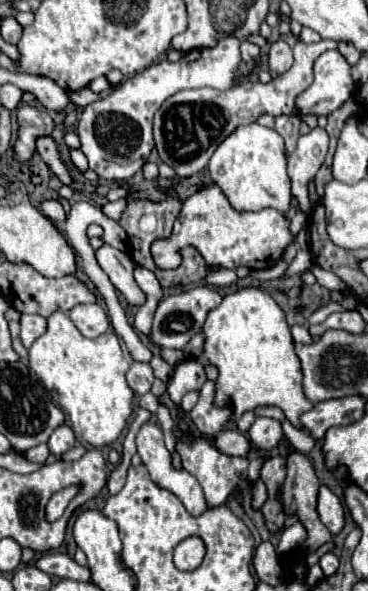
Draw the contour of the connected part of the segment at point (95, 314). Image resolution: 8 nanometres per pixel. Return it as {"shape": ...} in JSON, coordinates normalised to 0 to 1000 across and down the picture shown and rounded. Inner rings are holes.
{"shape":[[[258,511],[204,518],[188,528],[188,538],[215,555],[215,562],[226,569],[236,569],[236,572],[264,572],[264,569],[274,569],[274,565],[285,565],[296,558],[296,538],[291,538],[285,525]]]}

